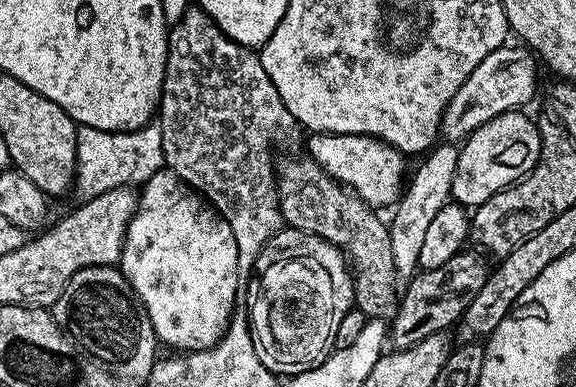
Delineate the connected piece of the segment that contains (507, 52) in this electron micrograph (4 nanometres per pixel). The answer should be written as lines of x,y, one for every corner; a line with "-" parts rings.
506,43
491,51
491,55
487,55
487,59
483,59
483,63
479,63
471,75
467,75
463,87
459,87
445,108
443,133
449,136
446,138
464,138
476,126
495,119
499,114
520,110
536,95
538,58
532,49
521,43
516,44

